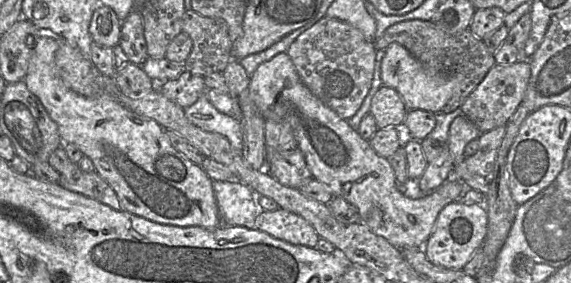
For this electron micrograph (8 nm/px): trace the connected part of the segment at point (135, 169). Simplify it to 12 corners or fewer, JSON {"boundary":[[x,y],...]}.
{"boundary":[[40,34],[24,81],[123,211],[222,226],[213,180],[155,120],[65,86]]}

